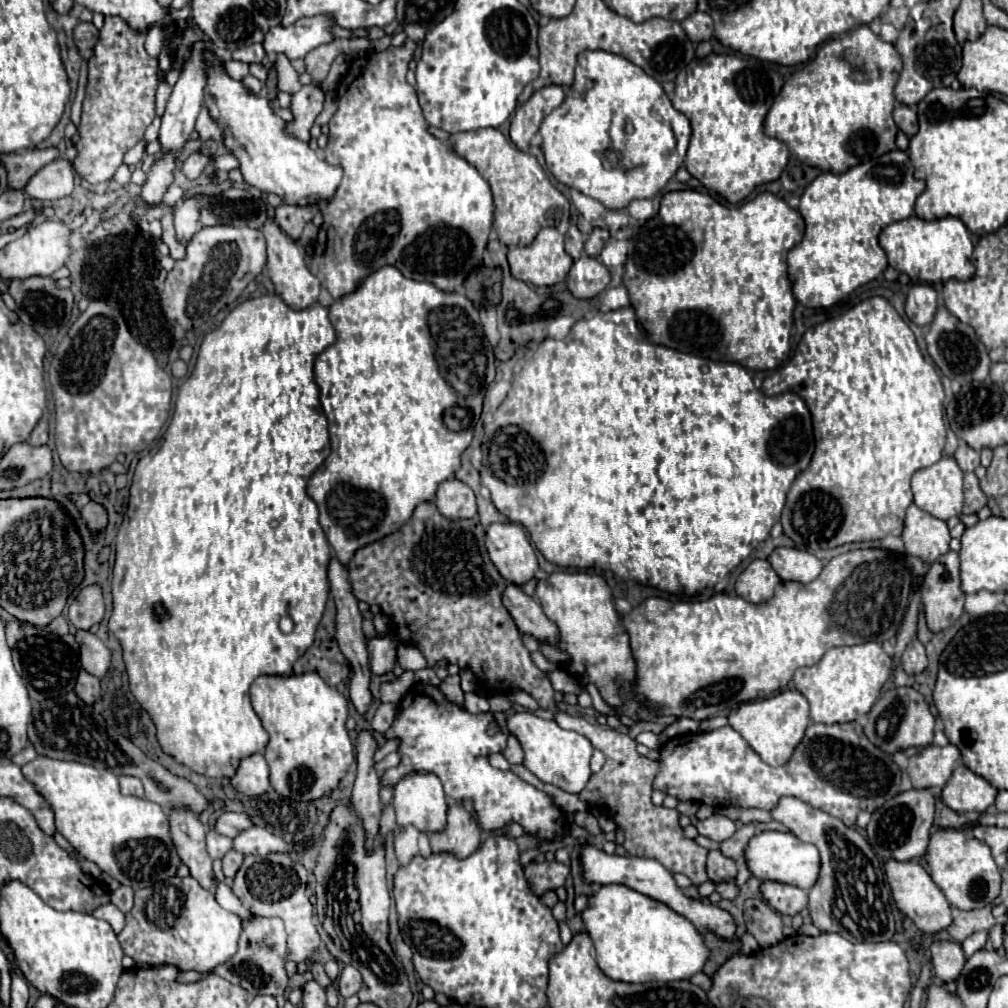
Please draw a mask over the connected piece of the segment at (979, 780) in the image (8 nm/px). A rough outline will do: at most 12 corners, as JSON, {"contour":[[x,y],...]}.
{"contour":[[958,764],[942,790],[954,812],[984,814],[998,790]]}

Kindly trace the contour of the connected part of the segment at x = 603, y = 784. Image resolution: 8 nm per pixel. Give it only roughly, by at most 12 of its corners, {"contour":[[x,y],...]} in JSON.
{"contour":[[558,712],[606,754],[580,800],[602,806],[630,856],[708,880],[708,850],[654,806],[658,760],[612,728]]}

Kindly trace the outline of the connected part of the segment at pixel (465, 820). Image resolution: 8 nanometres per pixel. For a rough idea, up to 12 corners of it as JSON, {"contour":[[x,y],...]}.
{"contour":[[462,804],[450,806],[446,830],[432,834],[434,854],[468,858],[480,826]]}

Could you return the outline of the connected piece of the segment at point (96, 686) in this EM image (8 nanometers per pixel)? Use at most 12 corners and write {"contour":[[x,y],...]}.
{"contour":[[80,670],[76,694],[94,704],[100,696],[100,680]]}

